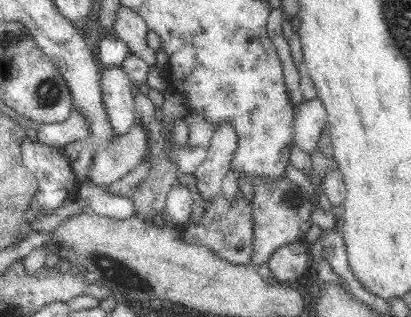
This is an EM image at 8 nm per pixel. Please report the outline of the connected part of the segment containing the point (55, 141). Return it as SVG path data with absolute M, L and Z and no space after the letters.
M72 107L67 121L42 123L36 127L38 141L54 148L61 148L71 141L86 140L88 137L87 120Z

